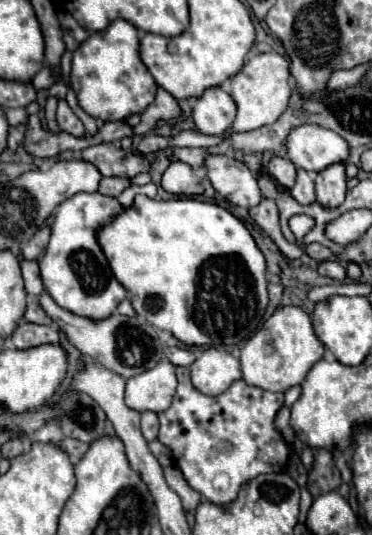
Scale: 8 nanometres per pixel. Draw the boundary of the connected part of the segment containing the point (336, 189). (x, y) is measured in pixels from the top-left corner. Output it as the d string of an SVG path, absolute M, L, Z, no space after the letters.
M332 164L316 176L316 202L324 208L338 208L346 196L344 164Z

